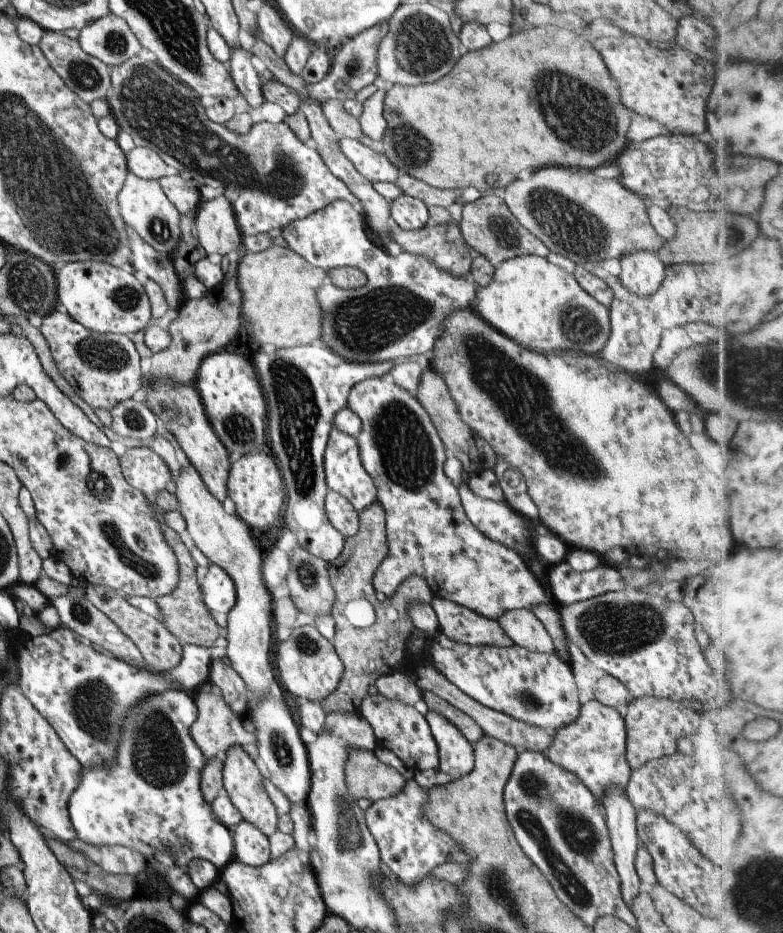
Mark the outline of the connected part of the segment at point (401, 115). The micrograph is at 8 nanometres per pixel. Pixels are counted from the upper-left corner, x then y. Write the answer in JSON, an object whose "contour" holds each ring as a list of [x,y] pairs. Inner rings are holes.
{"contour":[[[538,25],[538,27],[530,28],[530,30],[512,32],[512,36],[508,36],[502,42],[492,41],[490,46],[486,46],[482,50],[467,52],[458,59],[454,68],[446,76],[436,80],[436,82],[432,82],[432,84],[405,87],[402,84],[395,84],[390,90],[386,91],[384,118],[387,122],[387,129],[384,138],[382,138],[384,154],[396,168],[399,168],[402,174],[406,173],[413,176],[438,190],[460,191],[462,188],[468,188],[468,186],[476,186],[477,191],[485,192],[493,188],[500,188],[500,186],[510,182],[510,176],[516,178],[518,172],[524,166],[532,166],[532,170],[536,170],[536,168],[544,168],[548,164],[560,164],[560,166],[568,164],[566,168],[570,168],[570,166],[582,168],[584,166],[589,171],[593,171],[598,166],[610,164],[629,144],[629,140],[626,139],[626,133],[632,117],[630,116],[630,110],[626,106],[622,106],[622,102],[618,102],[618,100],[620,100],[618,82],[610,76],[610,72],[608,72],[606,64],[602,62],[600,54],[586,40],[582,40],[574,30],[568,30],[568,28],[560,28],[560,26],[554,25]],[[516,62],[524,64],[524,68],[518,66],[520,70],[524,70],[524,82],[516,82],[516,76],[514,76],[516,74],[514,72]]]}

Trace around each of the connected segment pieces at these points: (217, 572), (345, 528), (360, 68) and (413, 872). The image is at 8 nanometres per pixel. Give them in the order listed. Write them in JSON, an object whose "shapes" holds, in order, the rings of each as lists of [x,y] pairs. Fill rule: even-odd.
{"shapes":[[[[218,565],[209,568],[201,591],[202,600],[216,614],[228,614],[237,599],[234,581]]],[[[329,490],[325,494],[325,509],[329,519],[344,537],[353,537],[359,531],[359,512],[349,498]]],[[[388,21],[382,24],[376,24],[368,30],[362,30],[362,34],[356,34],[354,38],[345,40],[342,48],[335,54],[334,63],[331,65],[328,74],[317,82],[306,86],[308,96],[322,106],[326,100],[339,101],[343,103],[348,99],[356,99],[359,90],[372,84],[378,77],[378,66],[376,66],[376,52],[378,52],[378,44],[382,42],[382,38],[388,32]]],[[[412,779],[406,782],[402,794],[398,792],[392,798],[375,801],[363,810],[366,828],[376,840],[382,862],[389,867],[394,878],[404,882],[406,886],[418,884],[428,872],[432,872],[440,864],[447,863],[450,852],[460,851],[444,830],[438,830],[434,824],[428,822],[428,818],[424,816],[426,802],[428,792]]]]}

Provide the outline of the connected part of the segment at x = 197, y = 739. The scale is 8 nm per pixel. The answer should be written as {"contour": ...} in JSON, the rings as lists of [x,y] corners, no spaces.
{"contour":[[[209,680],[199,686],[193,697],[198,709],[198,718],[190,727],[190,732],[195,744],[203,752],[205,762],[213,756],[222,756],[225,759],[227,750],[232,745],[242,745],[246,748],[252,746],[254,748],[255,734],[244,730],[242,727],[243,718],[233,712],[226,702],[225,696]]]}

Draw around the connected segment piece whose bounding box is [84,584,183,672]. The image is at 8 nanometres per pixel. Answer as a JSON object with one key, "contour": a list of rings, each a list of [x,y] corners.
{"contour":[[[88,584],[84,591],[84,597],[88,598],[103,614],[106,614],[106,617],[110,618],[110,620],[120,628],[120,631],[134,642],[136,648],[140,650],[144,662],[152,666],[154,670],[167,672],[180,664],[182,660],[183,643],[167,630],[161,622],[158,622],[156,618],[152,618],[150,614],[141,612],[136,606],[132,606],[132,604],[124,598],[123,593],[110,589],[109,587]]]}

